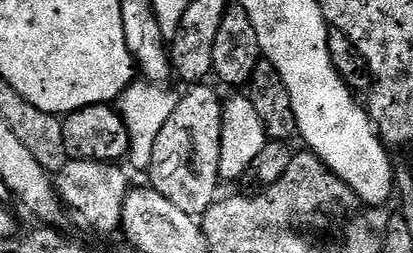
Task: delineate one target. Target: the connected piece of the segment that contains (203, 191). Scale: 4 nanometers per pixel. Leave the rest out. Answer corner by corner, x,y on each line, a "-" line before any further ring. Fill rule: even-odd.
193,85
181,100
172,104
173,112
163,125
163,133
155,137
155,153
151,153
151,165
147,172
148,186
158,191
167,201
173,201
183,213
193,218
200,218
207,208
218,198
217,183
222,182
219,173
219,157
221,156
221,126
225,109
222,96
217,96
209,85

